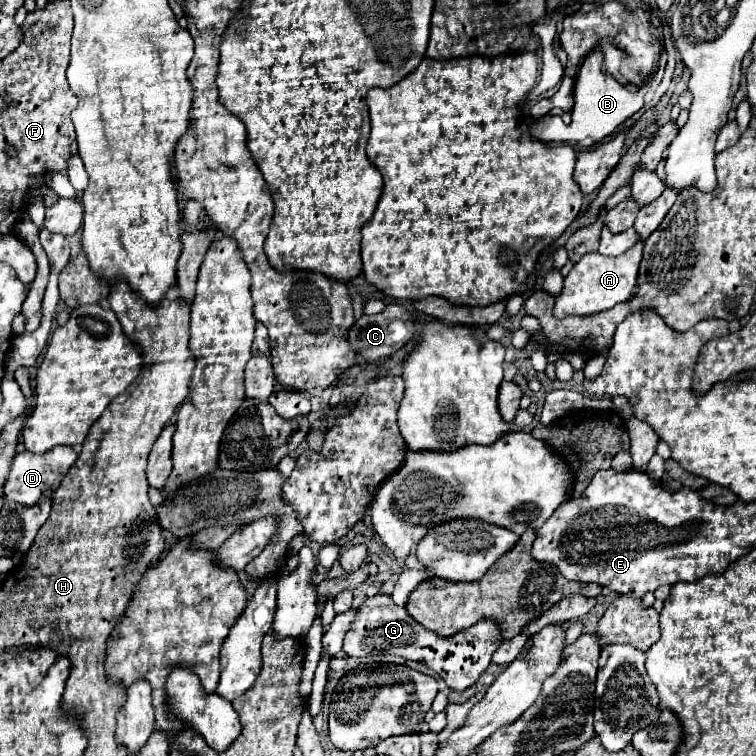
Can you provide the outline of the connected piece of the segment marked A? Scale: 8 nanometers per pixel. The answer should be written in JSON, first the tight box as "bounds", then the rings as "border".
{"bounds":[553,242,643,318],"border":[[[637,242],[629,252],[617,258],[603,258],[601,254],[585,254],[565,278],[563,292],[557,296],[555,302],[555,310],[553,310],[555,318],[591,316],[609,310],[619,302],[627,302],[635,290],[641,254],[643,254],[643,242]]]}

